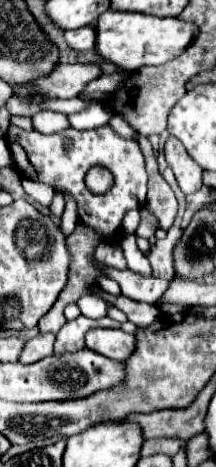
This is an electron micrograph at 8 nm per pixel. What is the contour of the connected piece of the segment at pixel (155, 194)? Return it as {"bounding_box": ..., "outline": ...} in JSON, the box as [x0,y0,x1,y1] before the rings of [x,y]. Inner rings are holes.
{"bounding_box":[138,137,176,231],"outline":[[[138,137],[138,143],[142,147],[142,153],[146,157],[146,169],[148,169],[148,211],[158,219],[158,225],[168,231],[176,217],[176,197],[170,189],[170,185],[164,181],[164,177],[158,171],[156,157],[152,155],[152,145],[146,137]]]}

